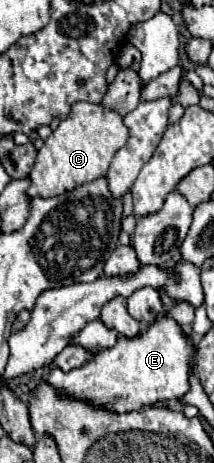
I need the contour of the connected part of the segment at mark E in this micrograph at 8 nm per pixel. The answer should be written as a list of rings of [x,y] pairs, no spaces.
[[[163,313],[147,327],[147,331],[143,331],[137,337],[119,335],[117,343],[111,349],[99,351],[85,365],[71,369],[69,373],[63,373],[61,369],[53,369],[47,377],[47,383],[53,385],[57,391],[67,393],[71,397],[87,399],[95,407],[107,407],[111,411],[125,413],[125,411],[133,411],[133,409],[143,409],[147,405],[155,405],[159,401],[181,399],[189,389],[189,371],[191,371],[193,361],[195,361],[195,345],[193,345],[191,335],[177,321],[171,321],[171,317],[167,317],[167,313]]]

